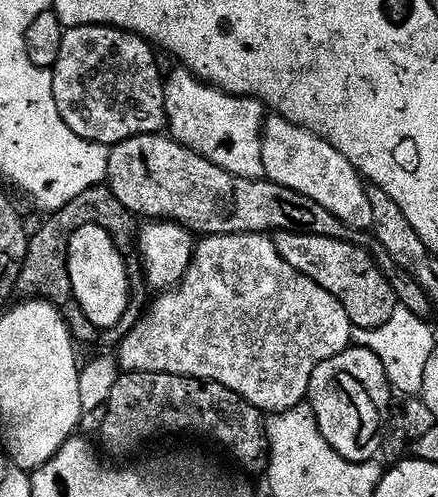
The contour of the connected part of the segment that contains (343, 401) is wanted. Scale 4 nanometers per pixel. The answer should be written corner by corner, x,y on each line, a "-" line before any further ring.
352,345
337,353
337,357
321,361
321,365
313,369
309,406
315,414
315,420
325,441
329,441
329,445
338,455
345,457
345,461
350,463
369,463
376,458
375,454
383,443
383,422
386,421
387,410
391,407
391,395
393,396
393,387
377,353
373,353
367,345

